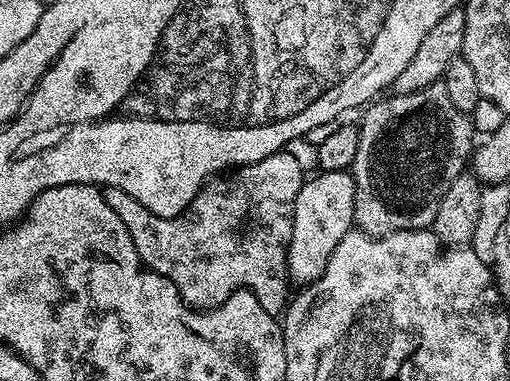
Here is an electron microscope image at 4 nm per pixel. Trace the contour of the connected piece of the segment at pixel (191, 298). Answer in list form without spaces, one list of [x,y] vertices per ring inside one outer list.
[[[280,151],[226,175],[212,177],[199,188],[191,206],[176,217],[153,215],[153,211],[137,203],[133,195],[125,195],[125,191],[117,187],[104,188],[102,195],[117,219],[125,223],[125,231],[129,231],[129,239],[133,239],[133,247],[143,264],[157,275],[172,281],[185,305],[200,311],[216,309],[236,289],[249,289],[261,307],[265,307],[269,315],[278,318],[289,304],[287,248],[293,235],[297,191],[301,191],[304,180],[305,172],[297,165],[297,160],[287,152]]]

